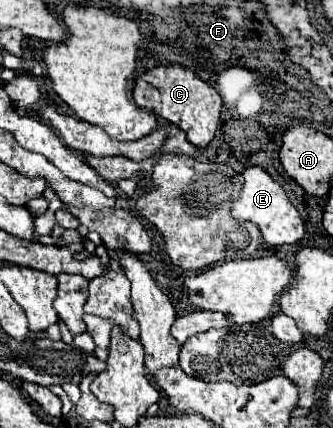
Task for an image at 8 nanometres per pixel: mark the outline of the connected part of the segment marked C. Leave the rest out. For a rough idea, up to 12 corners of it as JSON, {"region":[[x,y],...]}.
{"region":[[183,66],[137,76],[133,100],[205,148],[221,96]]}

